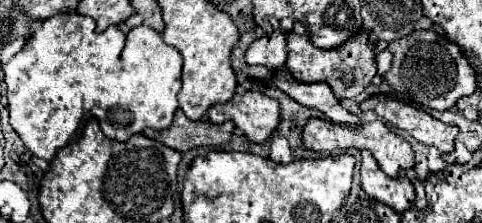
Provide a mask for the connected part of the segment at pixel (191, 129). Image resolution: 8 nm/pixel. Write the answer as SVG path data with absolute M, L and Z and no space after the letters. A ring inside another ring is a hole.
M181 110L175 112L175 120L167 130L145 130L143 134L173 148L179 152L187 152L197 146L221 146L227 144L233 136L233 122L213 124L209 120L193 122Z

